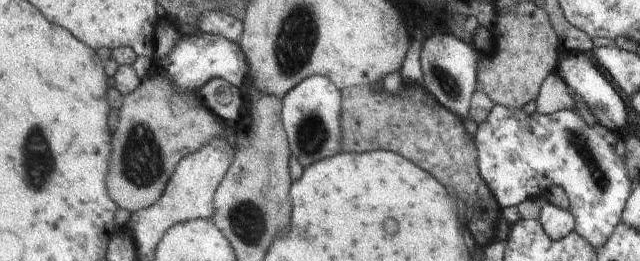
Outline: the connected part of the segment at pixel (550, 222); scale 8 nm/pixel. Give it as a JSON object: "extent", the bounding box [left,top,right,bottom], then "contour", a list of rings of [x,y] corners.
{"extent":[538,201,574,241],"contour":[[[541,201],[538,220],[544,234],[551,241],[560,240],[574,231],[574,219],[569,211],[558,208],[547,201]]]}

